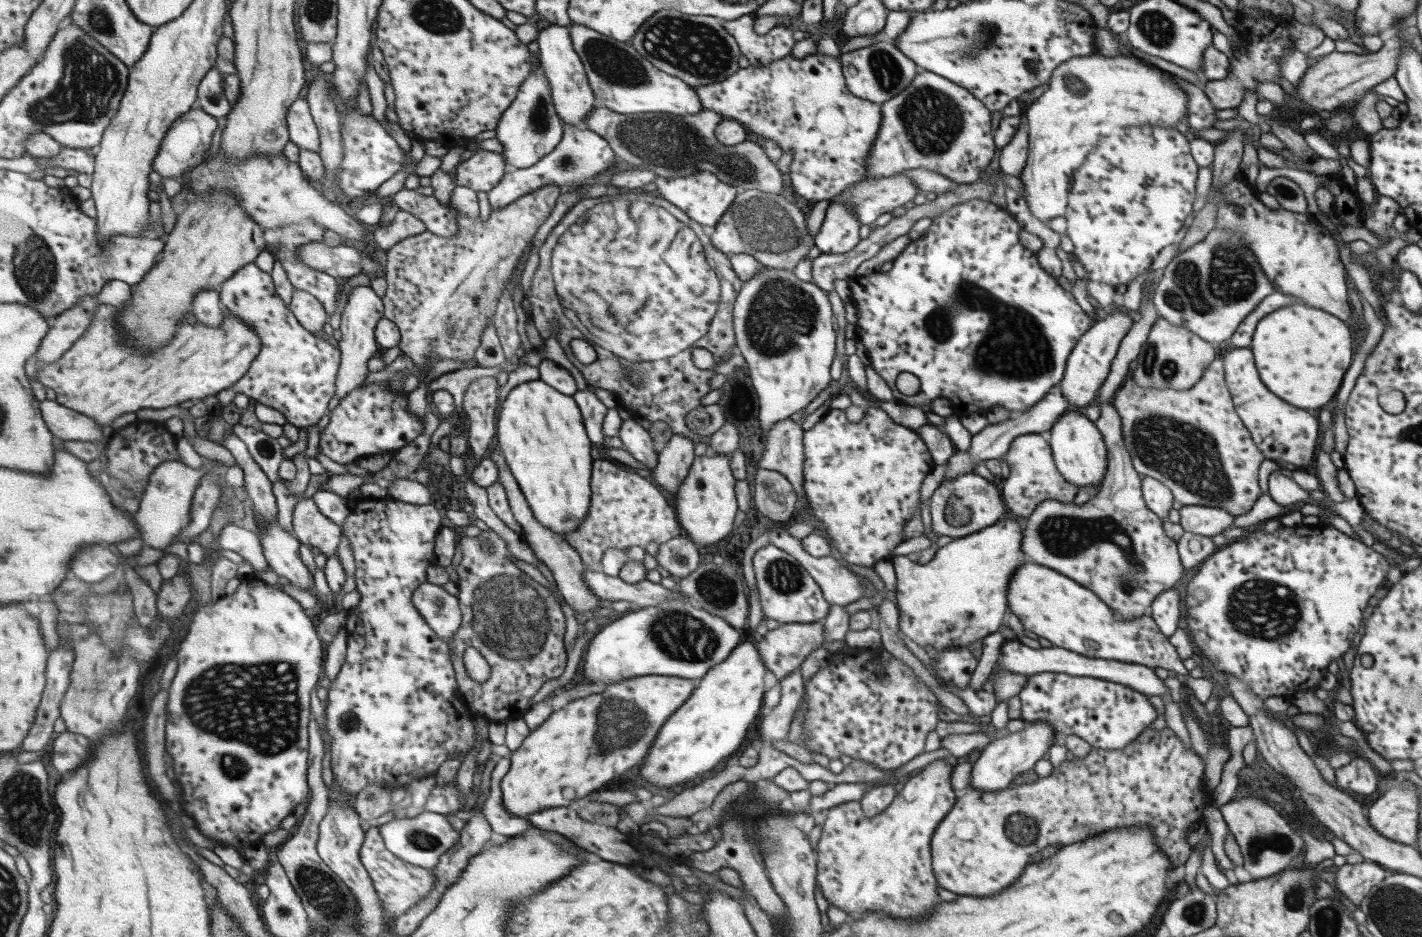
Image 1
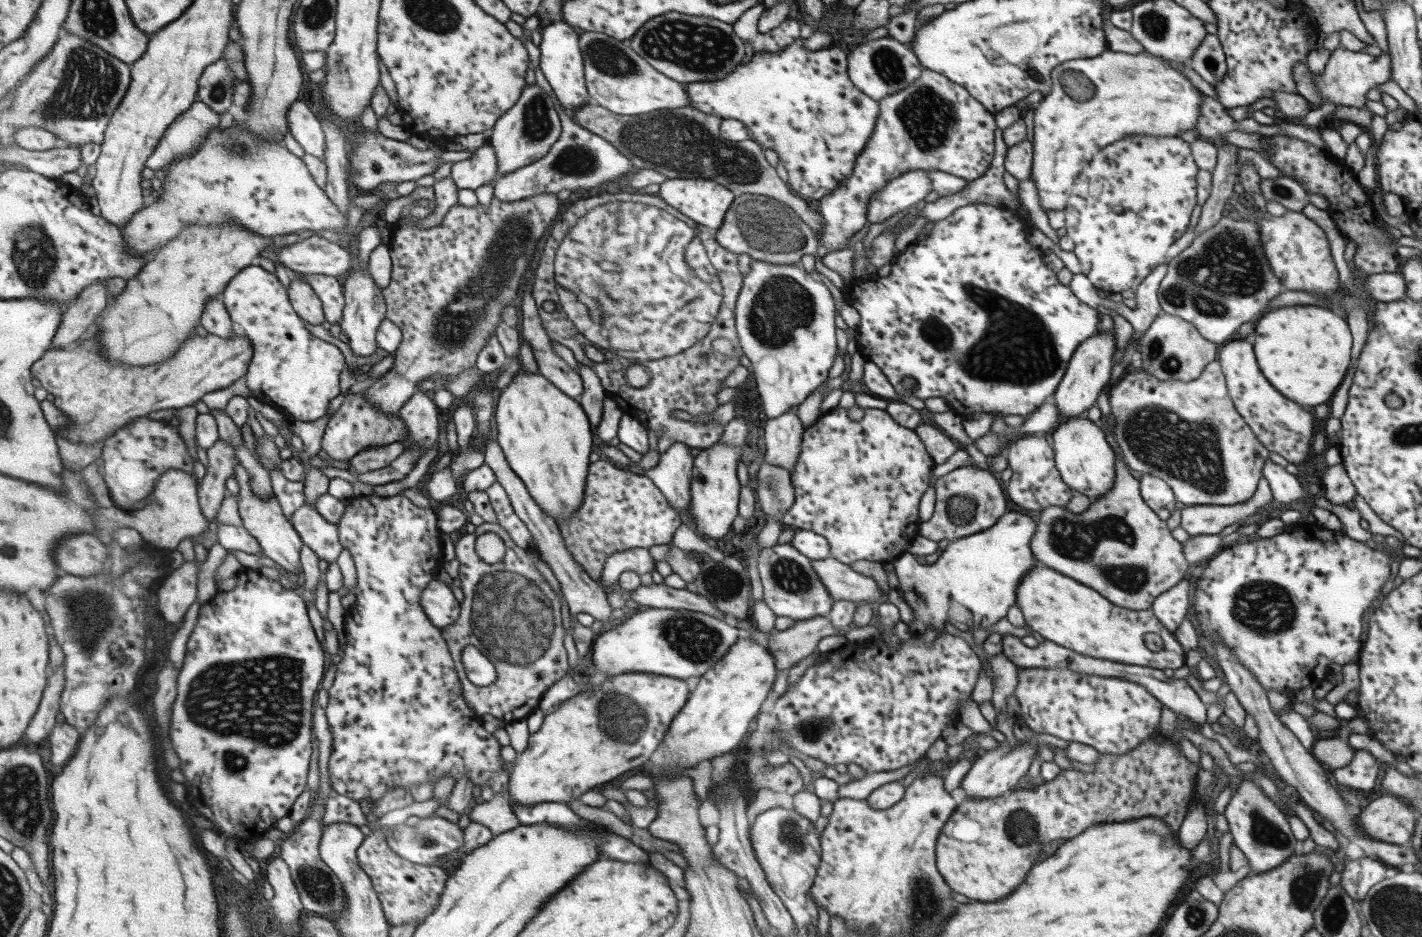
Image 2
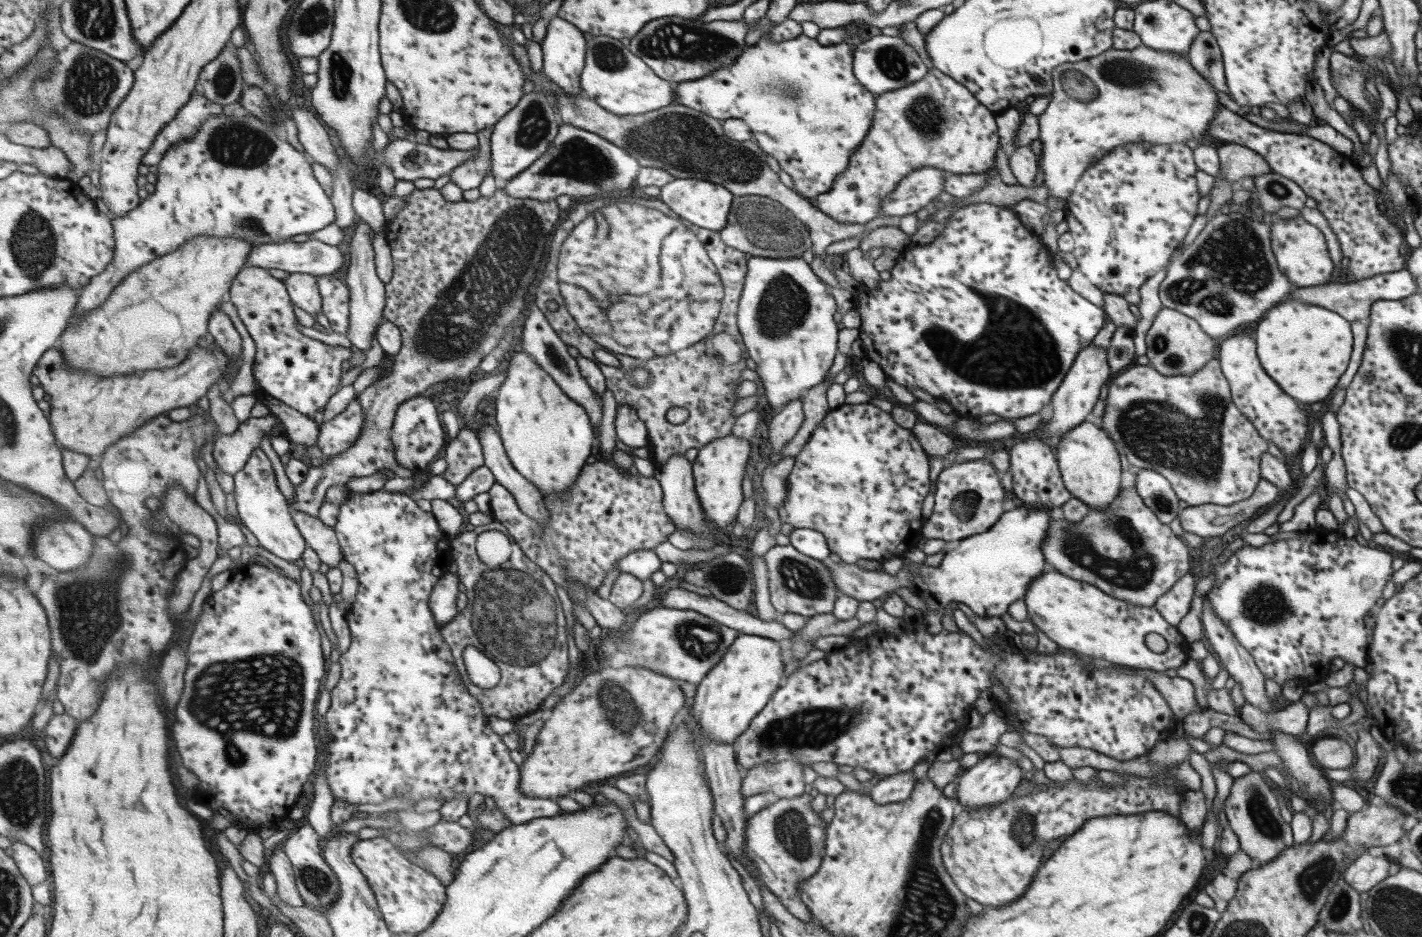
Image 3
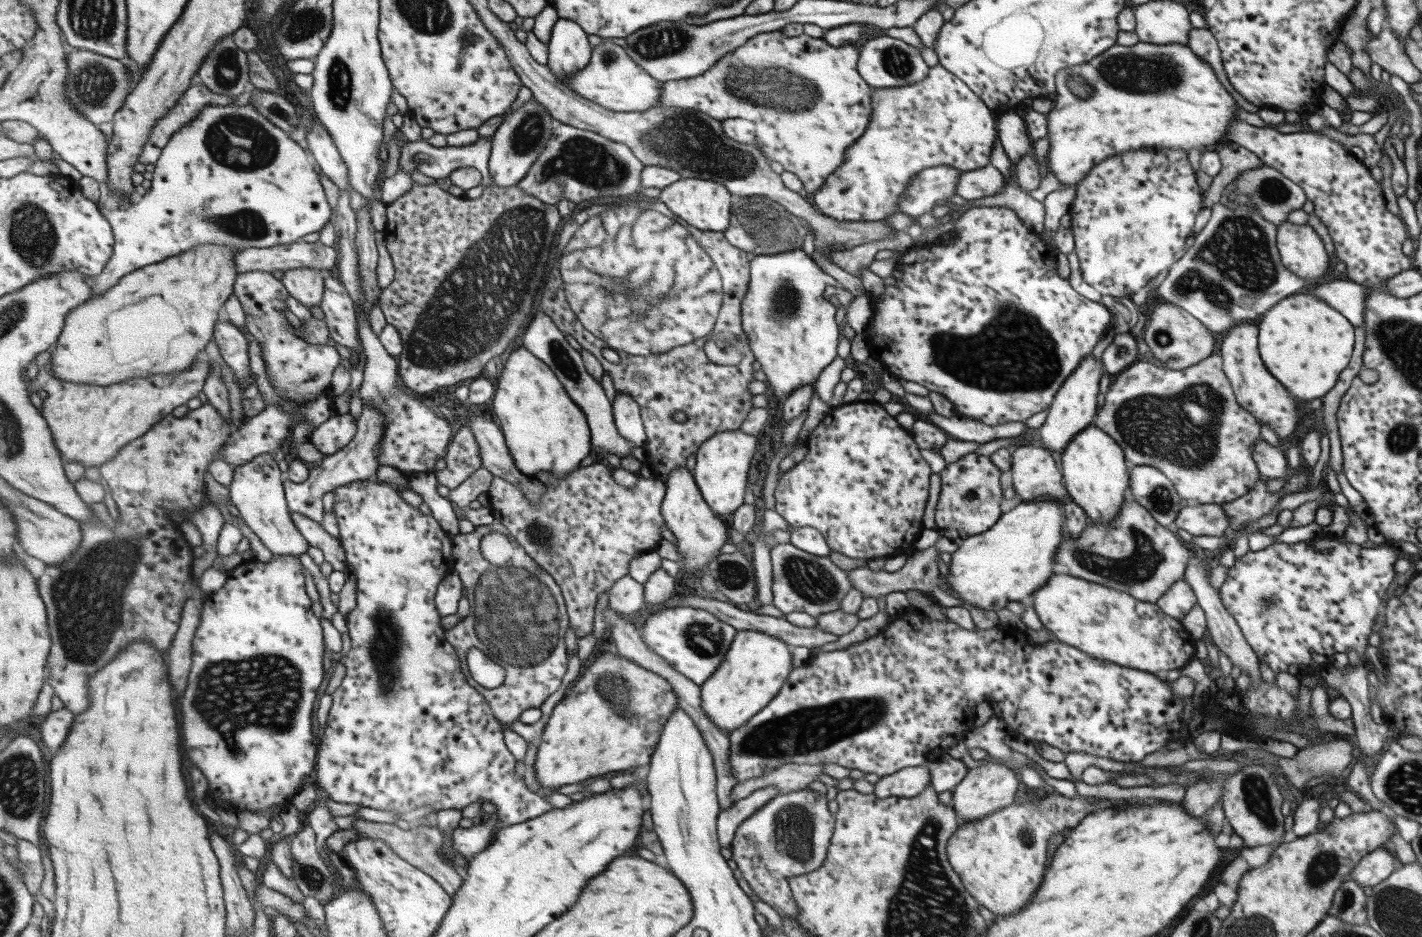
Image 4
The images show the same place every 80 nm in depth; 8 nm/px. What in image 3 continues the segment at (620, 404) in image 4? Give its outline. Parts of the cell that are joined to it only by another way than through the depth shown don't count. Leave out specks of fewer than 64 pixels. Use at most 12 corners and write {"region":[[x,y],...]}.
{"region":[[618,405],[618,438],[650,448],[645,422],[631,405]]}

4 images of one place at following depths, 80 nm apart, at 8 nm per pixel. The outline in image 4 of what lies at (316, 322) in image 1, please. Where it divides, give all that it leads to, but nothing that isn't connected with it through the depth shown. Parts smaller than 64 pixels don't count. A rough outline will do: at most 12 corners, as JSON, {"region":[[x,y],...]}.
{"region":[[319,269],[284,272],[283,285],[305,306],[324,301],[325,277]]}

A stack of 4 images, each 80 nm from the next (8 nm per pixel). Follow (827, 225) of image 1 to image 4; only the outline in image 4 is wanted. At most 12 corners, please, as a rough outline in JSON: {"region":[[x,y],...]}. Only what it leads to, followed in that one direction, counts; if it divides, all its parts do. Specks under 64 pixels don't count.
{"region":[[939,63],[870,92],[863,134],[812,194],[884,221],[922,169],[987,166],[994,112]]}

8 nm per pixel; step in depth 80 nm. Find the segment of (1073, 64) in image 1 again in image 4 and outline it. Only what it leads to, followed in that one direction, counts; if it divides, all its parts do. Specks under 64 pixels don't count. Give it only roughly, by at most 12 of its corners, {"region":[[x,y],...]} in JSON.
{"region":[[1186,44],[1061,68],[1049,172],[1211,146],[1237,103]]}

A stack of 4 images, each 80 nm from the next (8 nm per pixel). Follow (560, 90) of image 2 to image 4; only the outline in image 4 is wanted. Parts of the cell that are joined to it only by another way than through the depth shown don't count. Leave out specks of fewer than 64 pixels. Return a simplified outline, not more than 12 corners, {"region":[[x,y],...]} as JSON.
{"region":[[560,18],[547,65],[563,82],[592,61],[594,47],[573,19]]}

